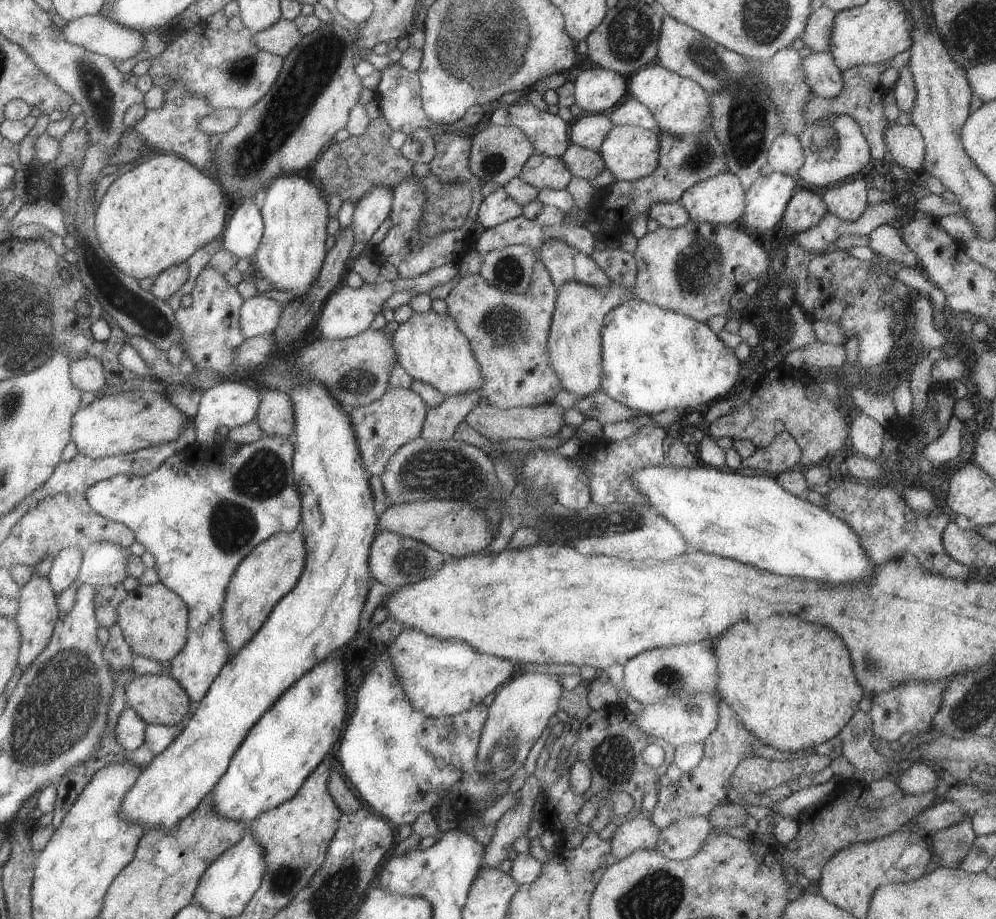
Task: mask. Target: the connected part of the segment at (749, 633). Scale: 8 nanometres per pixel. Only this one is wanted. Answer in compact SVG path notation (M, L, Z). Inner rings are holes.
M775 614L775 616L771 616L771 618L765 618L765 620L757 622L757 624L751 624L751 622L735 622L731 628L727 628L727 630L719 636L715 662L717 662L717 670L719 670L718 677L716 678L716 696L725 702L727 706L731 707L731 710L735 712L745 727L745 730L747 730L750 735L755 736L755 738L758 738L767 746L773 747L778 751L787 751L790 754L796 751L800 752L803 748L815 747L837 735L841 728L849 722L851 715L855 714L857 703L863 693L861 687L854 679L852 664L849 662L849 654L847 654L847 648L845 648L843 642L841 642L841 638L839 638L835 632L831 632L829 628L823 628L823 626L817 626L817 624L807 624L807 622L799 620L799 618L793 616L793 614Z

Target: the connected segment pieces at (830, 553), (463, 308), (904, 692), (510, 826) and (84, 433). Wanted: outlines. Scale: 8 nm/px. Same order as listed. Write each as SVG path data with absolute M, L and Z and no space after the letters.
M699 462L692 467L674 467L668 463L639 467L628 474L628 480L636 492L646 499L646 504L675 527L684 538L686 546L695 550L733 558L773 574L815 578L829 585L855 581L862 583L872 573L873 564L860 548L858 538L850 527L823 507L812 505L805 499L783 490L779 483L769 476L754 476L752 473L738 470L723 472Z
M538 258L533 263L527 290L521 294L503 293L479 274L461 278L454 284L444 298L446 312L468 340L483 382L472 392L445 397L438 407L428 407L421 437L430 441L451 439L457 424L476 406L479 397L486 398L489 405L499 410L552 402L563 389L548 361L546 345L556 294L556 286Z
M942 679L935 682L909 681L904 685L896 686L890 691L872 696L870 700L869 718L872 720L872 731L876 737L887 741L897 740L901 734L909 732L929 731L930 722L935 711L939 708L942 690L949 679Z
M526 775L524 783L516 792L517 803L503 812L494 824L494 835L484 848L483 867L497 867L504 858L507 858L507 850L512 848L512 842L524 836L527 823L533 820L531 808L539 792L540 783L541 780L535 778L534 775Z
M134 390L119 391L113 396L101 392L93 402L87 404L87 406L80 407L71 416L71 438L69 438L69 442L75 445L78 453L91 459L132 453L139 449L174 441L183 432L188 420L193 424L193 420L179 412L165 394L162 395L155 391Z

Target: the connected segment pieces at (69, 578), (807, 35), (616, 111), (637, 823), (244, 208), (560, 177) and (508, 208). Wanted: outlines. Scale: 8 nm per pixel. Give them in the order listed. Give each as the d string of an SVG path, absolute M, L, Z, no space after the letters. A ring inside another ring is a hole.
M75 546L63 548L55 554L51 569L47 574L55 597L68 589L71 582L77 578L81 562L82 551Z
M824 5L810 12L805 26L798 36L804 46L816 53L829 51L833 17L834 12Z
M628 95L607 115L613 125L633 125L652 131L656 130L656 120L651 111L637 99Z
M639 814L631 820L619 824L612 832L608 841L610 854L617 860L625 858L635 849L655 849L658 828L645 817Z
M252 198L243 199L227 220L222 232L223 249L238 259L250 257L257 250L264 224L258 204Z
M533 153L523 163L519 178L536 189L561 190L567 186L572 174L557 157Z
M498 187L488 196L483 197L478 206L478 221L484 229L521 216L520 204L517 204L503 187Z

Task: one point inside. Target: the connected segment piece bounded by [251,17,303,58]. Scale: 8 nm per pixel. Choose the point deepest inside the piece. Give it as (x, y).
(279, 38)

